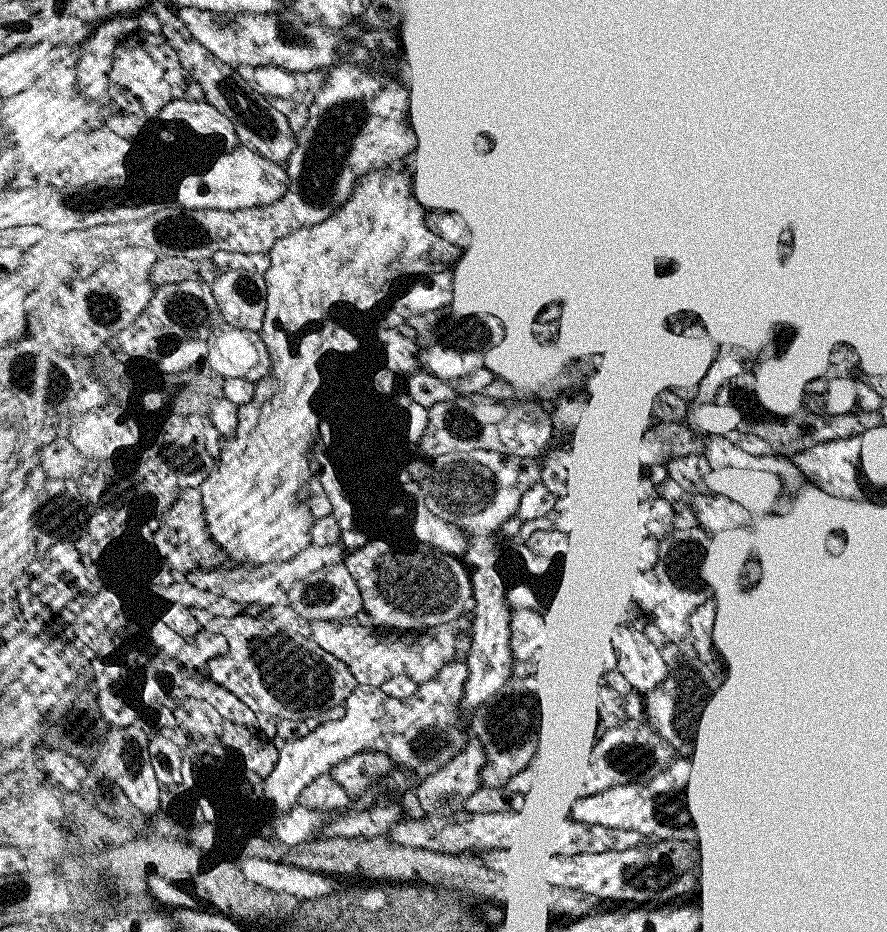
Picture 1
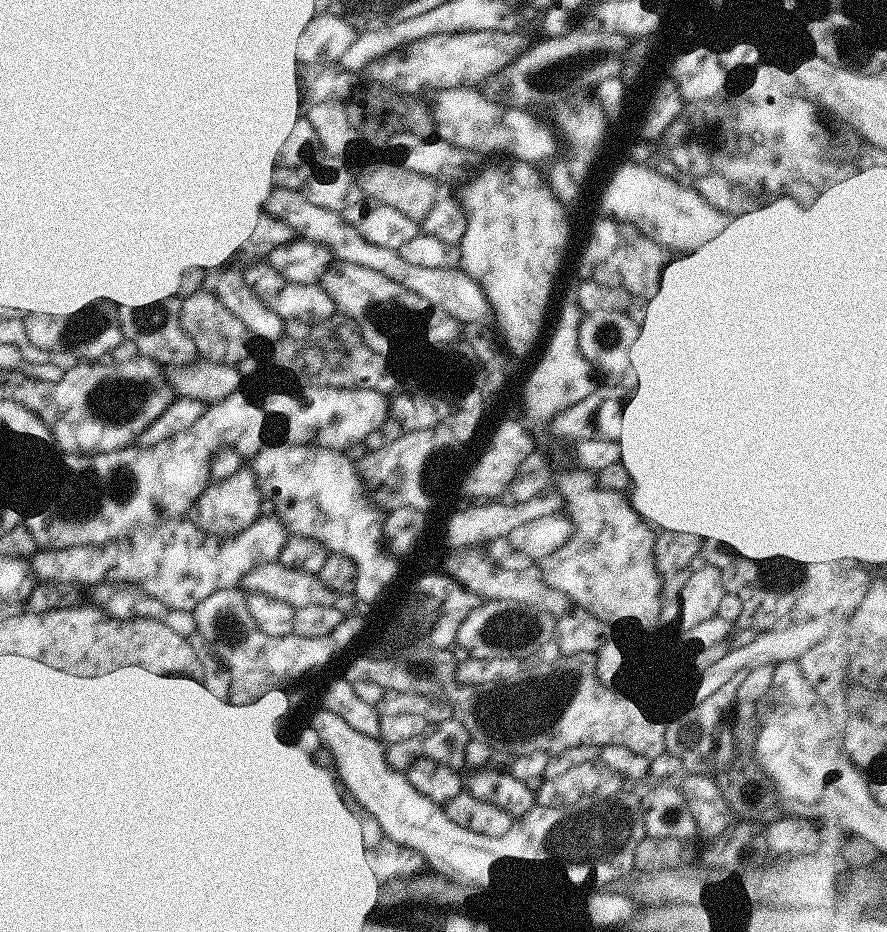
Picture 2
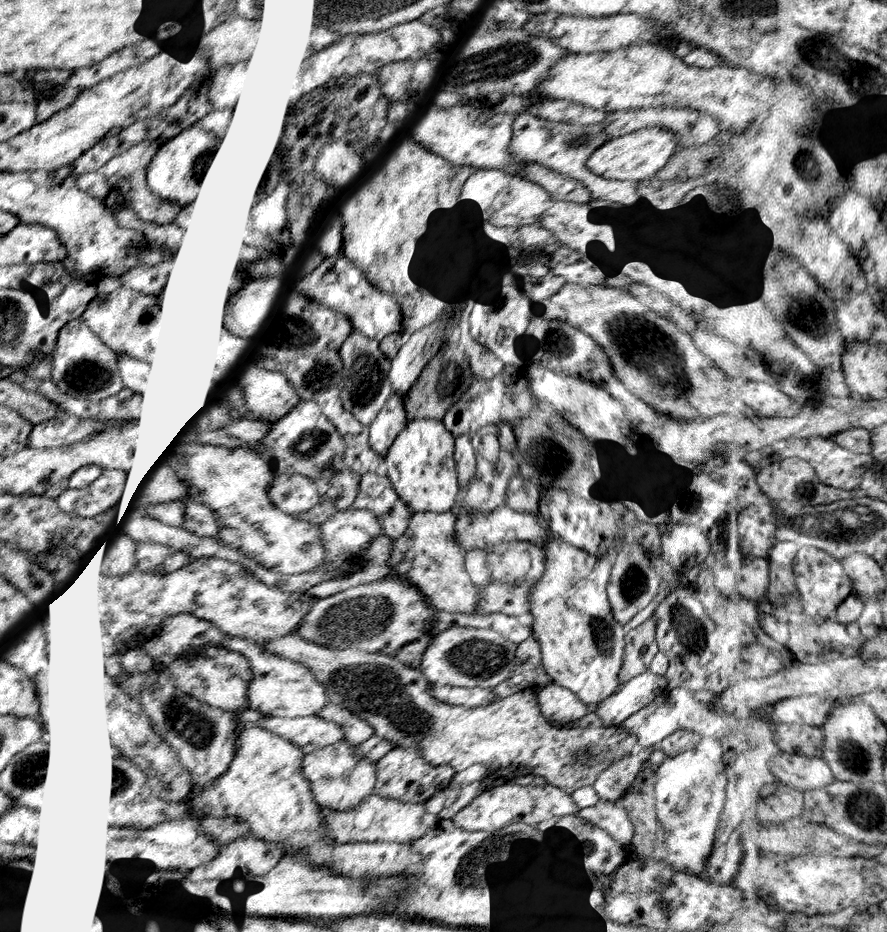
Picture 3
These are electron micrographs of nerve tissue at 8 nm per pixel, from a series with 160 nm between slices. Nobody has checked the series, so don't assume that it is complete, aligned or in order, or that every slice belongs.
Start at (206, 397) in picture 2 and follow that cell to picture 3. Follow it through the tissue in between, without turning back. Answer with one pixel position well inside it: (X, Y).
(34, 408)

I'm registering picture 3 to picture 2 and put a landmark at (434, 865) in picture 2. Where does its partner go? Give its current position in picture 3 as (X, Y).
(334, 891)

